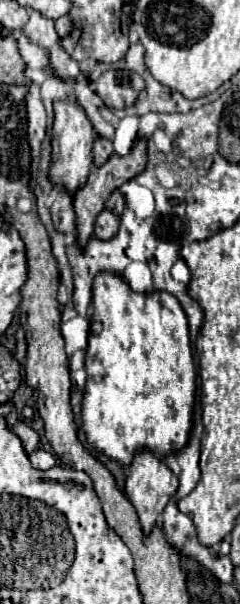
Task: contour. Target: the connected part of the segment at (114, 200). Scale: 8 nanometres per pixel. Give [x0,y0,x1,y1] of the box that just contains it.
[105,189,125,215]

